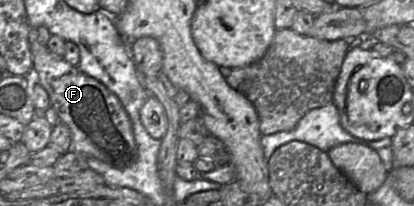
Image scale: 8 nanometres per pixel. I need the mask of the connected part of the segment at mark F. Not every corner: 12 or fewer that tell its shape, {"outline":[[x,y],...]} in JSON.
{"outline":[[37,42],[32,78],[72,149],[116,168],[138,157],[119,98]]}

